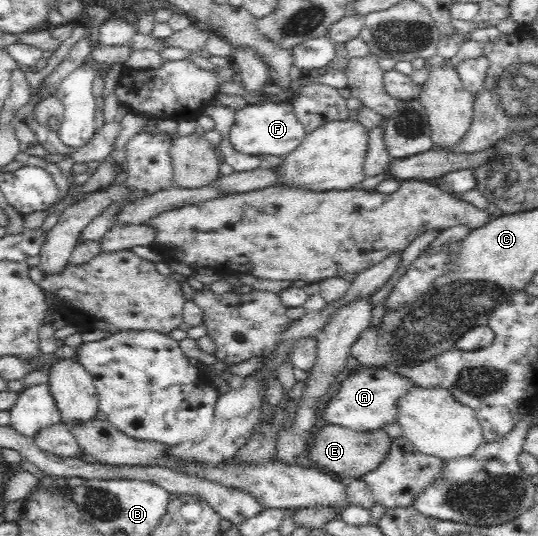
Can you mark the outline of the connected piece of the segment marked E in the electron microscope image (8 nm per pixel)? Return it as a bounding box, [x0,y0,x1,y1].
[304,425,391,479]

